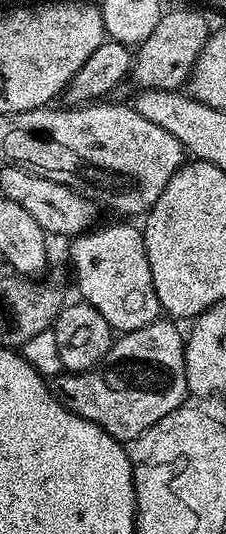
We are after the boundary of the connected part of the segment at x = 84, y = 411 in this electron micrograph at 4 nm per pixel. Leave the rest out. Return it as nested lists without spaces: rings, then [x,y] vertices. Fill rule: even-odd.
[[[169,319],[118,336],[105,360],[87,373],[58,372],[49,389],[67,411],[103,427],[115,440],[129,442],[143,435],[168,412],[186,404],[185,337]]]

